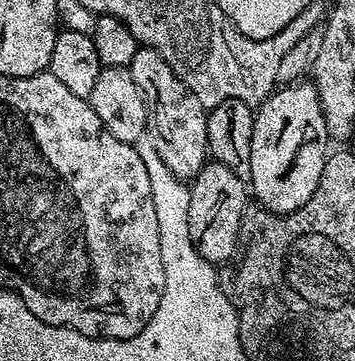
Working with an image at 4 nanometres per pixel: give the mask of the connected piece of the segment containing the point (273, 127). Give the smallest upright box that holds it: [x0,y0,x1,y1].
[249,80,329,214]

